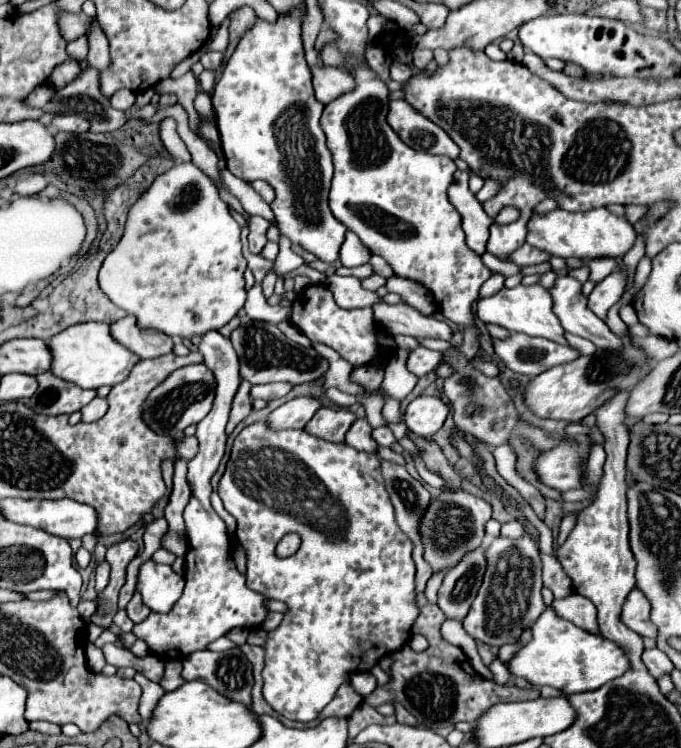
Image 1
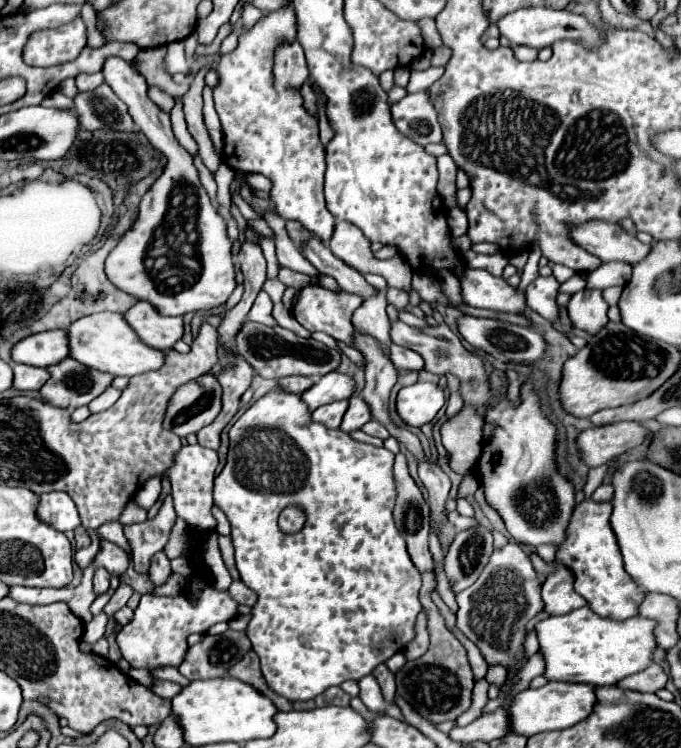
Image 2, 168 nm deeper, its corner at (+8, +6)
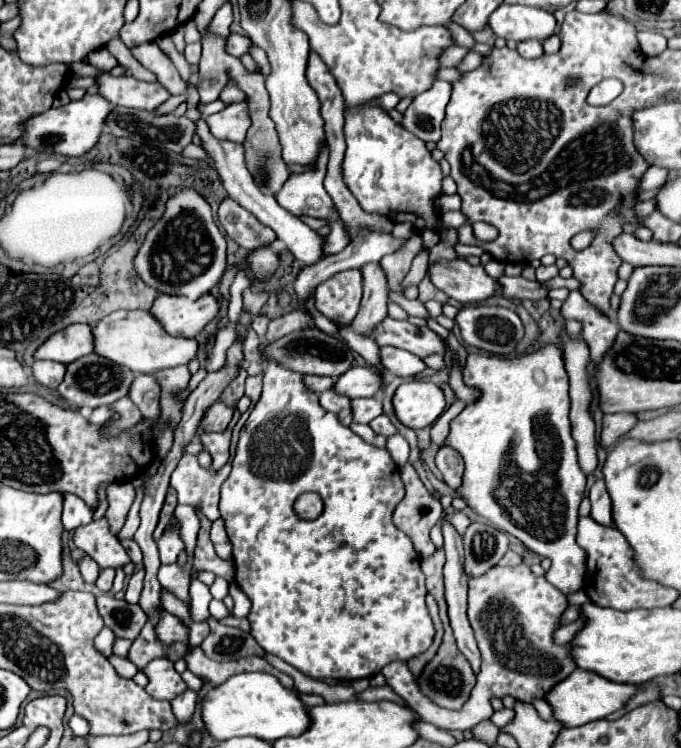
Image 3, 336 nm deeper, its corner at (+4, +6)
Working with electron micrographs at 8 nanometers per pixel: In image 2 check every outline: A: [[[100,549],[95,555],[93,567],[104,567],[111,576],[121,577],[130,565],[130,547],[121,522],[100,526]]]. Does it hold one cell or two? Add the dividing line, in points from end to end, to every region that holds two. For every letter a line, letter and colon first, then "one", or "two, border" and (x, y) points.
A: two, border (100, 539), (103, 538), (120, 544), (129, 553)

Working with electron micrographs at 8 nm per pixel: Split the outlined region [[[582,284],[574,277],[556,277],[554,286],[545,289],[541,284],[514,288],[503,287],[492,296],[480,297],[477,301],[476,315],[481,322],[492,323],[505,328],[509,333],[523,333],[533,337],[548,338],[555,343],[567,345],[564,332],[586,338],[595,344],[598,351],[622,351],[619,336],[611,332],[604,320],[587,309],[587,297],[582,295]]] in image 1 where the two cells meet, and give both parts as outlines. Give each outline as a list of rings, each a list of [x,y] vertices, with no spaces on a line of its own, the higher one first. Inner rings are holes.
[[[562,275],[556,277],[554,286],[548,288],[551,296],[552,311],[559,319],[564,332],[575,334],[581,338],[586,338],[595,344],[598,351],[622,351],[622,342],[619,336],[611,332],[610,328],[605,324],[604,320],[595,316],[594,312],[587,309],[587,297],[582,295],[582,284],[574,277]]]
[[[519,284],[514,288],[503,287],[492,296],[480,297],[477,300],[476,315],[481,322],[492,323],[505,328],[509,333],[523,333],[533,337],[548,338],[555,343],[567,345],[564,330],[559,319],[552,311],[551,296],[548,289],[541,284],[524,286]]]

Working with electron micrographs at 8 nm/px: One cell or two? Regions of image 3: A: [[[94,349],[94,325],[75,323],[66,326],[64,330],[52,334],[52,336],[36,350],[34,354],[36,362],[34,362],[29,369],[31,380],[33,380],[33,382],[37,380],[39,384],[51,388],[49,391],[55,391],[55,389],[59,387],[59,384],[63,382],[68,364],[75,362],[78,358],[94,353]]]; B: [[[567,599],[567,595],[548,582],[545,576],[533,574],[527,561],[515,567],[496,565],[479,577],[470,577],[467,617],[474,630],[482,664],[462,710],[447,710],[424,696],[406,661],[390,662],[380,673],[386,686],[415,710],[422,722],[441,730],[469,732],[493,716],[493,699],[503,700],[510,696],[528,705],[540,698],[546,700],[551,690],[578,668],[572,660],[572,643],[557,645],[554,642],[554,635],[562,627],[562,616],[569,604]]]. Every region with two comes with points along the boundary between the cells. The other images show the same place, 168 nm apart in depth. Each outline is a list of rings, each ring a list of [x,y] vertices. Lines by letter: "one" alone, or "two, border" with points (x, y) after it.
A: two, border (36, 359), (52, 359), (54, 361), (62, 361), (67, 365)
B: one

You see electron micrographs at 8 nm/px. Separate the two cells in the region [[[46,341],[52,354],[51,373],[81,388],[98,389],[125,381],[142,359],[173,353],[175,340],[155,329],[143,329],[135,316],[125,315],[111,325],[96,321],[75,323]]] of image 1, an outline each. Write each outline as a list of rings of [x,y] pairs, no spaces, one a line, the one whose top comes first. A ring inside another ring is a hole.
[[[125,315],[111,324],[111,334],[115,340],[127,347],[131,353],[142,359],[152,359],[173,353],[174,339],[155,329],[139,327],[136,317]]]
[[[89,321],[71,325],[61,333],[46,340],[52,354],[50,372],[67,383],[75,383],[84,389],[116,386],[131,375],[131,371],[142,358],[131,353],[127,347],[115,340],[111,325]]]

